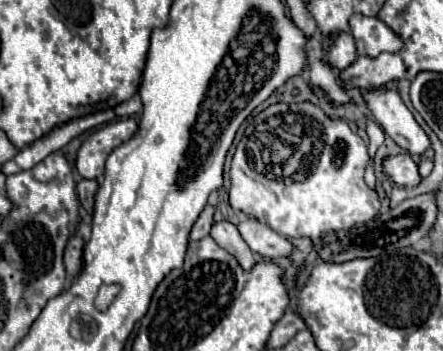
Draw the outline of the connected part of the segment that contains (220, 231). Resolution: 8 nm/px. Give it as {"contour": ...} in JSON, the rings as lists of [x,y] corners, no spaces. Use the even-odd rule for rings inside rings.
{"contour":[[[220,220],[220,222],[214,222],[212,224],[212,230],[210,230],[210,236],[216,240],[218,246],[222,246],[224,250],[228,250],[232,256],[238,258],[240,266],[244,270],[250,270],[256,262],[254,258],[254,252],[248,248],[248,244],[242,240],[238,228],[228,222],[228,220]]]}

